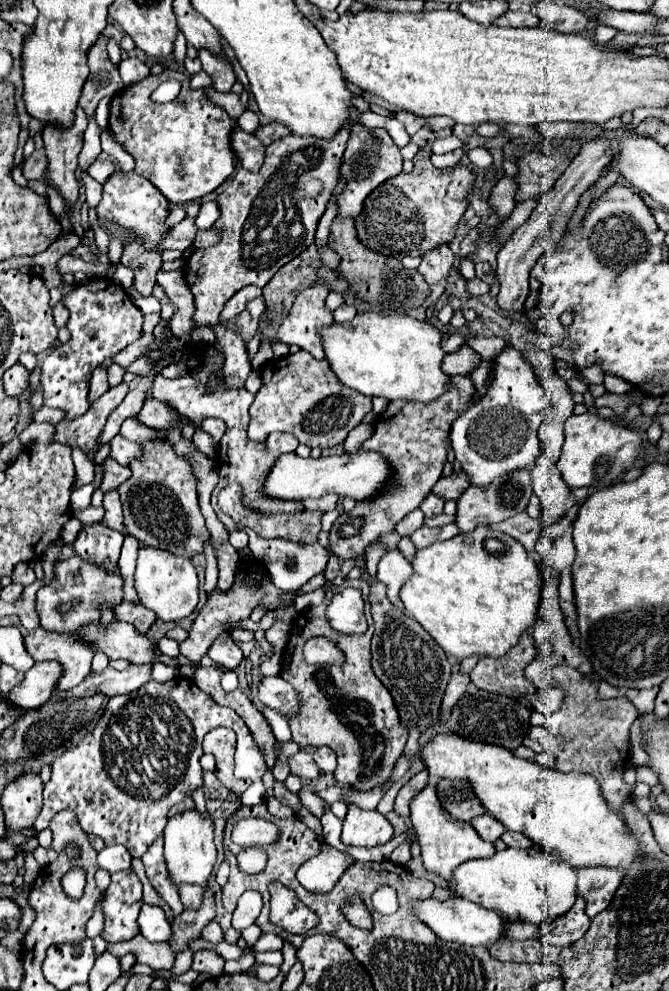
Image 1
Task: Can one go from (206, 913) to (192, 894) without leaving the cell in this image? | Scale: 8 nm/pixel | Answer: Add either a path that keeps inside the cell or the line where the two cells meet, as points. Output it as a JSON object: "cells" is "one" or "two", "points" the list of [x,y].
{"cells":"two","points":[[184,908],[197,909],[201,907],[202,901],[204,900],[204,893],[206,892],[204,887]]}

